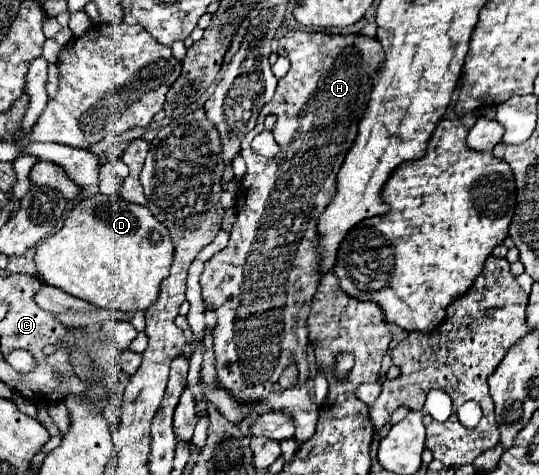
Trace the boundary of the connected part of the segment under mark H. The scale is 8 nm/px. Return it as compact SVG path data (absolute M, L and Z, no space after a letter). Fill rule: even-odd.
M287 31L281 39L279 39L279 49L277 49L279 55L287 57L291 61L291 69L287 71L285 77L279 79L277 83L277 89L275 89L275 95L273 99L259 111L259 117L257 117L257 125L253 127L251 133L247 133L243 139L241 139L241 157L245 159L247 163L247 173L241 181L241 187L237 191L237 219L233 223L233 229L229 233L229 245L225 249L221 249L219 253L215 253L207 263L205 263L205 269L201 273L201 289L203 289L203 301L205 301L205 307L211 309L215 315L217 315L217 329L213 331L213 343L215 343L215 359L217 359L217 381L219 385L233 397L237 399L239 403L243 405L267 405L271 411L281 411L285 415L291 415L293 417L293 423L295 423L295 441L297 443L305 443L313 437L315 433L315 425L317 425L317 413L319 413L319 405L315 405L309 397L309 387L307 387L307 379L309 379L309 365L307 365L307 345L309 345L309 335L307 335L307 315L309 315L309 305L311 305L311 299L313 299L313 293L319 285L319 279L321 279L321 269L319 269L319 263L321 263L321 249L319 249L319 237L317 237L317 221L321 217L321 213L327 209L327 205L331 203L331 199L335 197L337 193L337 173L339 173L339 167L343 165L345 161L345 155L349 151L349 147L353 145L355 137L357 137L357 125L359 125L359 115L365 113L367 109L367 101L369 101L369 95L371 95L371 79L373 79L373 73L383 65L385 61L385 53L383 53L383 47L381 43L375 39L375 37L365 37L365 35L327 35L327 33L311 33L311 31ZM267 115L275 115L277 117L277 123L273 127L273 137L279 145L279 153L271 159L265 159L261 155L257 155L253 149L251 149L251 141L253 137L263 129L263 119ZM289 361L295 361L297 367L299 367L299 381L295 387L291 389L281 389L279 383L277 383L277 377L281 375L283 367L289 363Z

